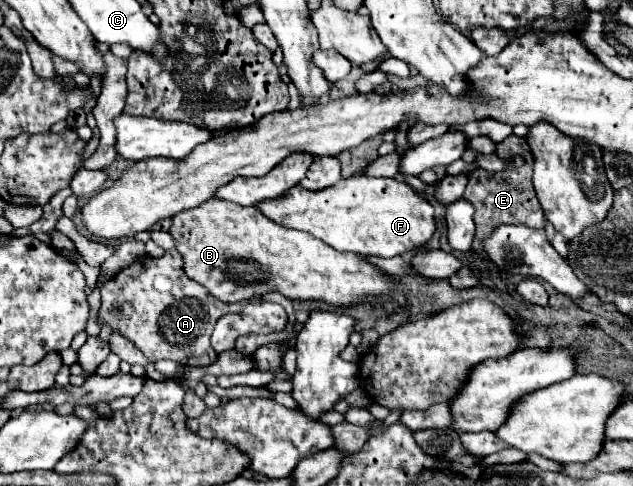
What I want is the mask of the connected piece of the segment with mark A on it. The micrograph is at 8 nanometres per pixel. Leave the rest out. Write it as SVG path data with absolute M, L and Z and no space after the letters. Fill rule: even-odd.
M178 250L164 252L162 258L142 256L108 280L100 288L102 306L98 322L108 324L132 340L150 362L174 360L182 366L208 366L218 358L210 346L210 336L218 316L238 312L242 304L218 302L218 298L210 296L202 286L198 286L198 282L186 276L178 256ZM114 308L122 312L120 318L112 316Z

